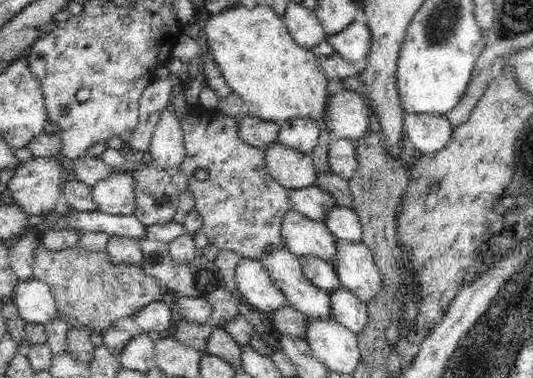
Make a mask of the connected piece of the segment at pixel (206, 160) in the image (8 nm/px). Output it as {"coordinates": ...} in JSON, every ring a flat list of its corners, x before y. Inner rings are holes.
{"coordinates":[[196,105,190,107,188,113,182,118,179,118,179,121,181,121,182,130,184,133,185,157,181,162,181,165,178,167,178,170,185,173,188,177,187,190,194,195,194,208,203,216,202,230,210,240,210,243,215,243,219,250,228,250,237,253,241,258,255,260,260,260,261,255,265,255,265,253,267,253,267,249,271,249,271,246,283,246,284,249,287,249,285,243,283,243,280,229,284,213,287,213,287,210,291,210,291,204,288,200,288,189,283,187,280,183,277,183,274,179,271,179,271,176,265,167,264,149,261,147,249,145,238,136,238,115,223,116,217,111,210,111,205,109,203,106],[197,167,204,167,207,169,207,171,209,171,209,176,206,180,198,181,194,178,193,171,195,171]]}

